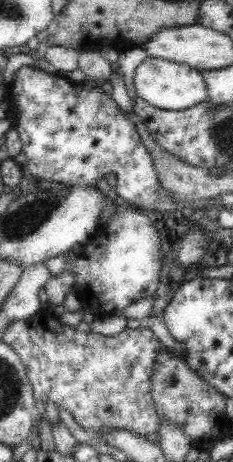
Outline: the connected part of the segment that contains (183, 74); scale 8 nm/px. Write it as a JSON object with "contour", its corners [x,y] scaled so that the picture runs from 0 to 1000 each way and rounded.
{"contour":[[[635,121],[579,147],[571,177],[588,210],[682,238],[785,240],[893,214],[888,188],[858,154],[811,145],[803,136],[768,139]]]}

